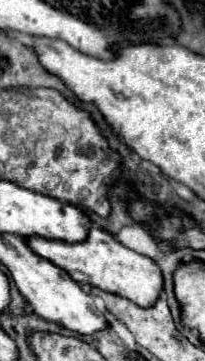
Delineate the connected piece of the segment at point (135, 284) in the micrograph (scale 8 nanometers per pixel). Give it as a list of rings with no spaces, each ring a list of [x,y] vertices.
[[[100,223],[92,225],[88,239],[82,243],[46,241],[42,237],[26,237],[26,243],[36,255],[40,255],[40,257],[52,261],[54,265],[58,265],[60,269],[64,269],[74,281],[90,283],[102,291],[130,299],[132,303],[136,303],[144,309],[154,307],[164,289],[164,277],[160,273],[160,267],[150,257],[124,247],[110,233],[106,233]]]

